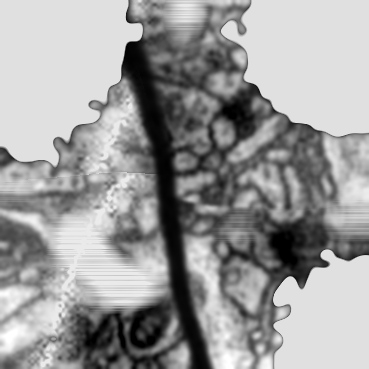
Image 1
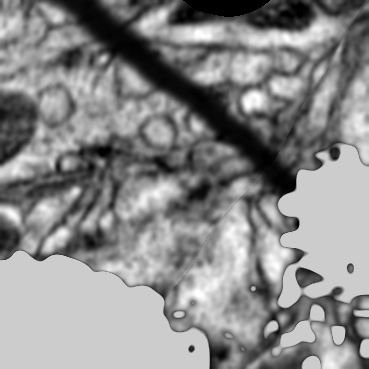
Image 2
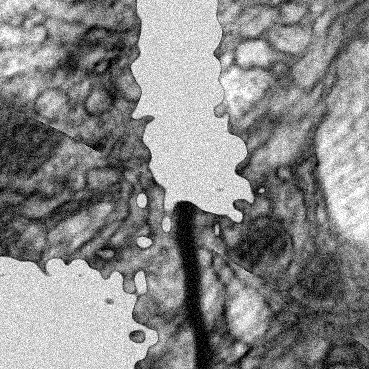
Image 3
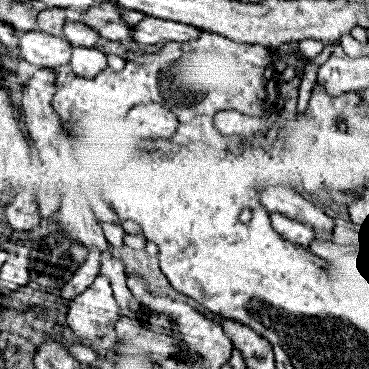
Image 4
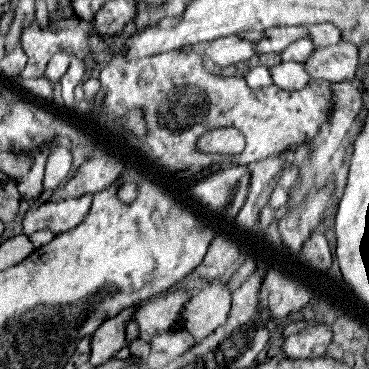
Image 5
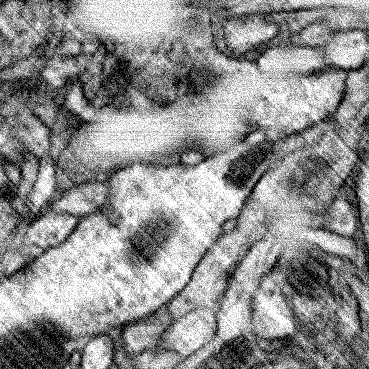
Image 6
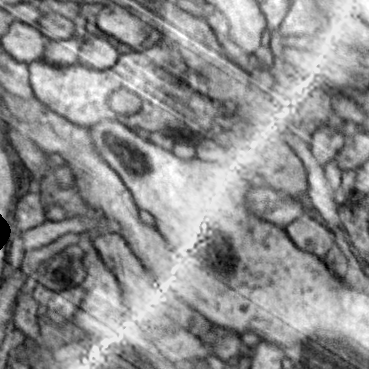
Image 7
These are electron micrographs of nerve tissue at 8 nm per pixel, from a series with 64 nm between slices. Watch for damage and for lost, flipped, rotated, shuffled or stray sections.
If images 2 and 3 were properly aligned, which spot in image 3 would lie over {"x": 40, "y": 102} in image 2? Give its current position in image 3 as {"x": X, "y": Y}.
{"x": 42, "y": 101}

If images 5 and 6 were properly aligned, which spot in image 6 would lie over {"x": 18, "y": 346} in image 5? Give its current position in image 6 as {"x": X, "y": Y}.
{"x": 12, "y": 355}

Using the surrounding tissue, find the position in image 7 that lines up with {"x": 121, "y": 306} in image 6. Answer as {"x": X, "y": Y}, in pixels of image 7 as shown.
{"x": 240, "y": 314}

